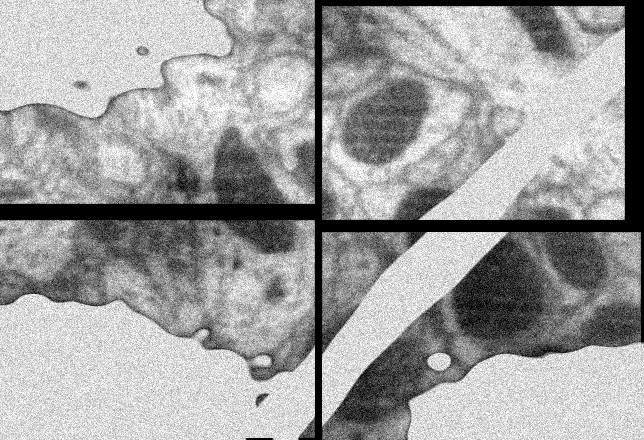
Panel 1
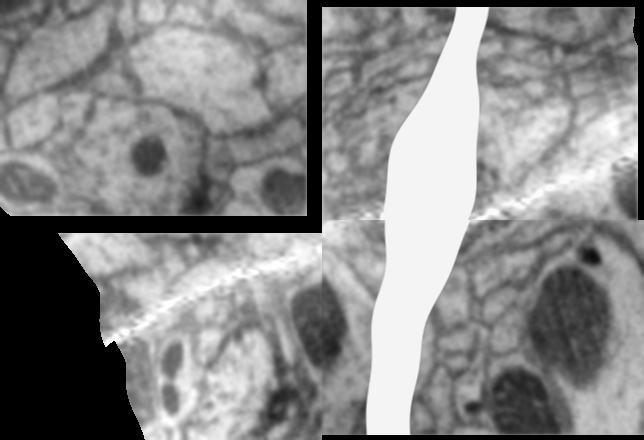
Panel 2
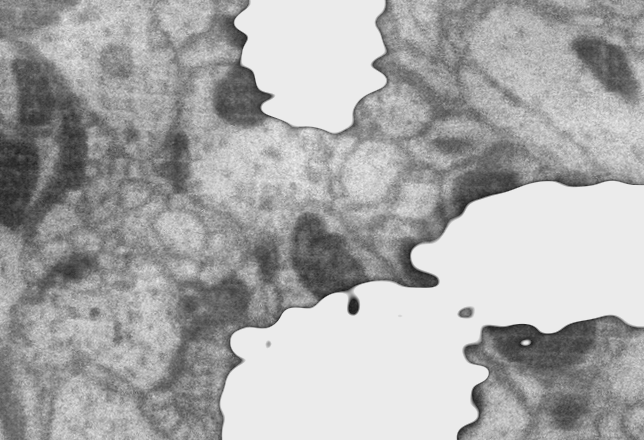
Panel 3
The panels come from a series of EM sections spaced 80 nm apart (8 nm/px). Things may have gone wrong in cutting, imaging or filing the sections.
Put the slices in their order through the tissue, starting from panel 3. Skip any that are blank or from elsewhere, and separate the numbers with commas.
3, 1, 2

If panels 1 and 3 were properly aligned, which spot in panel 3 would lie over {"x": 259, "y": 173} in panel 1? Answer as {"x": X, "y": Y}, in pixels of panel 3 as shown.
{"x": 341, "y": 257}

